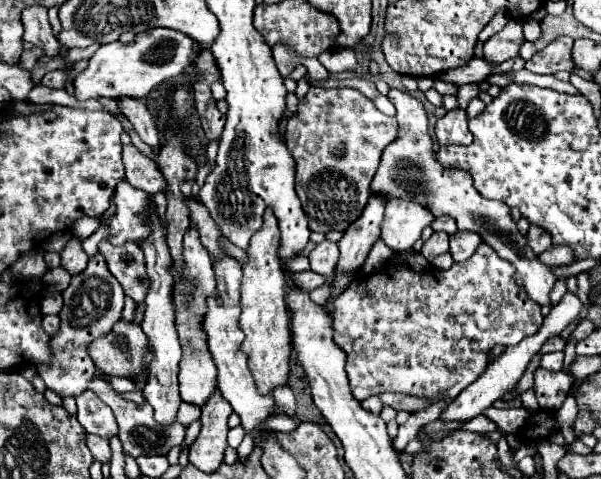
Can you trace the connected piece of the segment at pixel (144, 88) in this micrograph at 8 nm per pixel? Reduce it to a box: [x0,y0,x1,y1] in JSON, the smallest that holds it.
[73,28,195,102]

